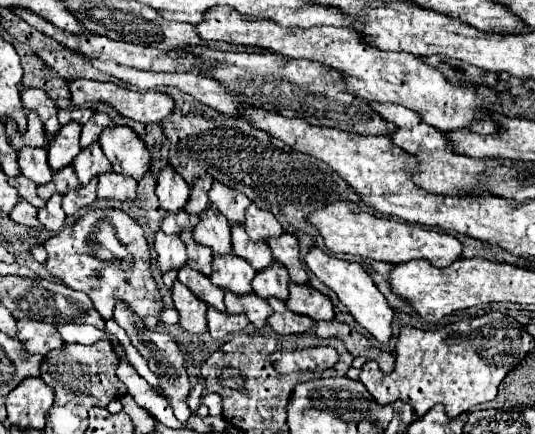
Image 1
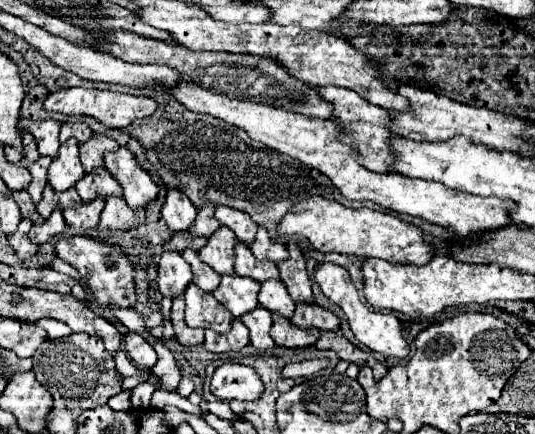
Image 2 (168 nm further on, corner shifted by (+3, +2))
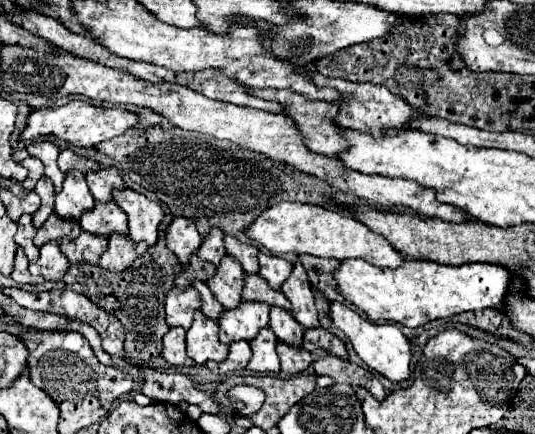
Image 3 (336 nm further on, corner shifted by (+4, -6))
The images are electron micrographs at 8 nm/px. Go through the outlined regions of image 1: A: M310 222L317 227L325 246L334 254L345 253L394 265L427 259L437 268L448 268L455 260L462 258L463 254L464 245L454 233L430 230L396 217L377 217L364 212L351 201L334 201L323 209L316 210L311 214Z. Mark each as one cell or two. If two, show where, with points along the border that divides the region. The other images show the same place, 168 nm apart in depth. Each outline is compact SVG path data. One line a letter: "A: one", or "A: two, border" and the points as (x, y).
A: one

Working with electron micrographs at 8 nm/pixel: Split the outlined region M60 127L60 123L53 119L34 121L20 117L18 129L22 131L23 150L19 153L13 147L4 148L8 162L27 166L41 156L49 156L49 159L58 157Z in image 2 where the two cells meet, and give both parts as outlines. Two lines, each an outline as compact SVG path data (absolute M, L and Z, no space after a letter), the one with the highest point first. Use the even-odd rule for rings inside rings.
M19 118L18 129L22 133L29 132L33 136L41 156L49 156L49 159L58 157L60 142L60 123L56 120L34 121L32 119Z
M29 132L22 133L22 144L23 150L21 153L17 152L13 147L4 148L3 151L6 152L6 158L8 162L17 165L27 166L39 160L40 154L38 153L38 147L32 135Z

